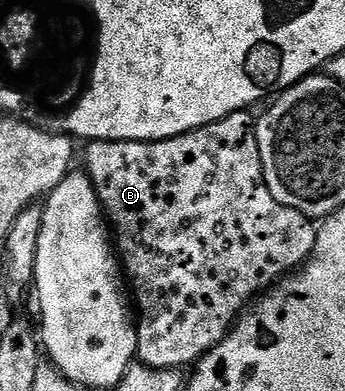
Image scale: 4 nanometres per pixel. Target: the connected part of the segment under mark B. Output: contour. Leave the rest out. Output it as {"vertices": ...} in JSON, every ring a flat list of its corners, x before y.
{"vertices":[[247,110,230,113,225,119,216,123,208,123,184,135,175,135,169,139,141,141,138,139,94,139,87,144,84,151,86,173,96,190,96,196,104,209,111,234,114,236,114,247,118,258,130,280,130,291,138,308,138,326,136,328,136,350,139,362,152,367,155,371,188,369,200,362,200,359,211,347,221,343,232,330,238,316,269,287,281,279,303,267,312,255,316,244,317,224,308,216,298,213,298,209,290,209,282,205,270,193,266,185,266,177,262,169,262,157,256,140,256,125,253,116]]}

